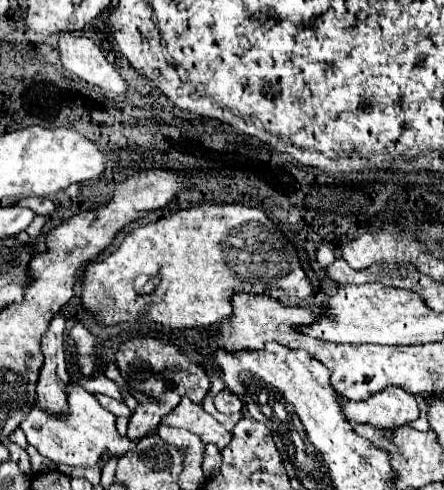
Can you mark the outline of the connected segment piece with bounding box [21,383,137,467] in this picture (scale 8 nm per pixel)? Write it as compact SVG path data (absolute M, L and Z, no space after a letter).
M69 383L69 413L65 417L51 417L41 409L31 409L29 417L21 421L21 429L27 435L29 445L33 445L43 457L51 459L57 465L73 467L93 467L105 465L103 457L123 457L127 451L133 451L137 441L121 437L115 429L115 415L99 405L95 395L87 393L79 383Z

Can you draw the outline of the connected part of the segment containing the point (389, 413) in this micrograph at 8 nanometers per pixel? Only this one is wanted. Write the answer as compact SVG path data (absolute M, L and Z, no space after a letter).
M389 387L369 401L347 401L343 399L343 411L349 421L367 423L383 431L387 439L391 439L391 431L403 425L411 425L419 419L417 399L405 393L399 387Z

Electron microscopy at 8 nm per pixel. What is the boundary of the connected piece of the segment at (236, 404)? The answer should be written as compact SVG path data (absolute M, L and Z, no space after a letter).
M223 389L221 393L217 393L213 397L213 403L215 403L217 411L225 413L225 415L233 415L233 413L239 413L243 409L243 401L237 399L235 393L229 393L229 389Z

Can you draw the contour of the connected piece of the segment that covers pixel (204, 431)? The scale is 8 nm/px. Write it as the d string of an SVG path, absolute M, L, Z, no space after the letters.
M183 397L181 403L163 417L161 423L169 427L185 427L195 433L205 445L213 443L219 451L231 441L231 433L209 413L205 413L201 405L189 401L187 397Z

